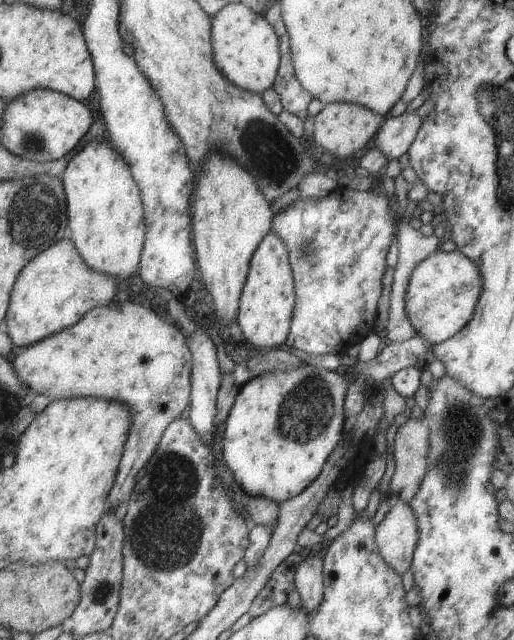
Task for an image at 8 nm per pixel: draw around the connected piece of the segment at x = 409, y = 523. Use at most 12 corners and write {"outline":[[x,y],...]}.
{"outline":[[399,500],[376,526],[380,555],[401,576],[418,536]]}

